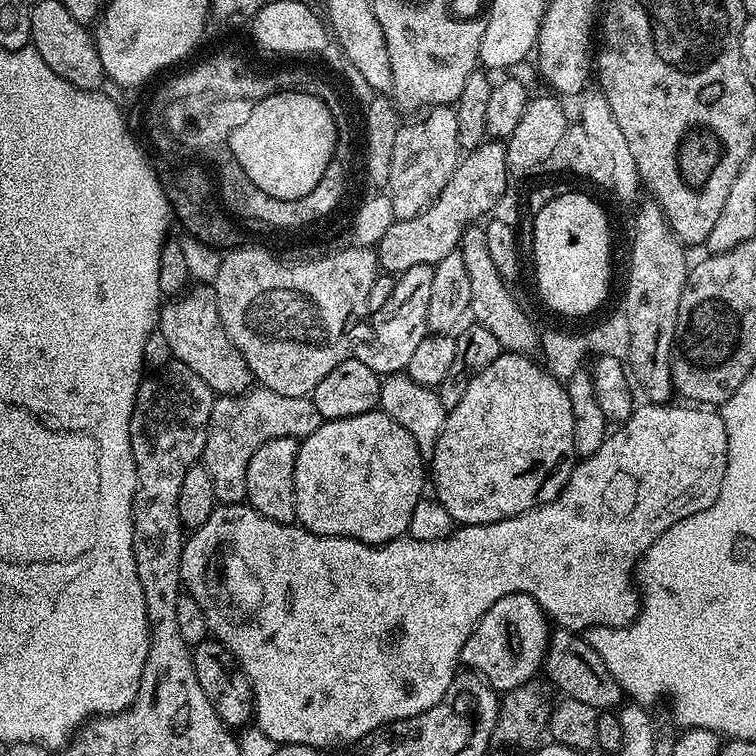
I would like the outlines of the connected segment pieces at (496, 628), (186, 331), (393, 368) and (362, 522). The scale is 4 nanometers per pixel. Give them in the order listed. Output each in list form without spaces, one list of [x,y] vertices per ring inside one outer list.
[[[506,594],[482,614],[478,626],[470,638],[466,638],[466,646],[462,646],[460,662],[465,669],[483,676],[497,693],[503,694],[522,686],[541,671],[544,656],[548,653],[549,635],[548,615],[534,598],[530,598],[530,594]]]
[[[193,283],[183,294],[169,299],[158,312],[158,336],[173,352],[171,355],[190,366],[216,396],[237,396],[253,387],[252,371],[246,366],[246,358],[242,358],[222,326],[216,289],[211,283]]]
[[[433,265],[410,266],[410,270],[396,276],[394,294],[386,298],[382,310],[371,313],[372,341],[360,344],[354,352],[355,359],[366,362],[377,374],[400,374],[414,355],[414,350],[429,335],[426,309],[430,307],[430,285],[434,283]]]
[[[382,411],[367,412],[358,414],[354,418],[342,418],[341,420],[326,420],[320,423],[318,430],[314,434],[303,437],[300,440],[300,449],[296,459],[296,469],[294,470],[294,486],[296,487],[296,518],[309,532],[319,536],[348,536],[351,540],[360,540],[364,544],[373,546],[378,544],[388,544],[392,540],[399,540],[407,533],[410,526],[410,514],[414,514],[414,506],[426,492],[426,458],[418,450],[414,438],[394,418],[390,418]]]

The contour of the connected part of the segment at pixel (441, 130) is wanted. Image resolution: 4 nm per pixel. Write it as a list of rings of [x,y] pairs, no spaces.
[[[452,106],[429,108],[423,113],[421,120],[413,124],[405,123],[398,130],[398,139],[394,141],[394,154],[390,157],[390,178],[386,185],[386,195],[390,198],[390,206],[394,206],[394,214],[398,220],[414,218],[422,214],[442,194],[450,174],[454,174],[462,159],[462,149],[458,140],[458,121],[456,109]]]

